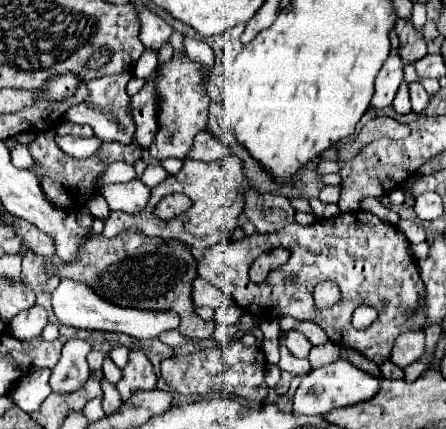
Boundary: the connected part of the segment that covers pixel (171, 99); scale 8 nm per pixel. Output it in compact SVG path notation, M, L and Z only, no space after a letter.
M173 57L171 63L157 73L155 81L161 95L161 103L159 103L159 133L151 143L151 155L159 161L169 157L185 159L187 149L191 149L195 135L207 127L209 99L205 93L205 81L201 79L199 67L193 61L189 61L189 57Z

